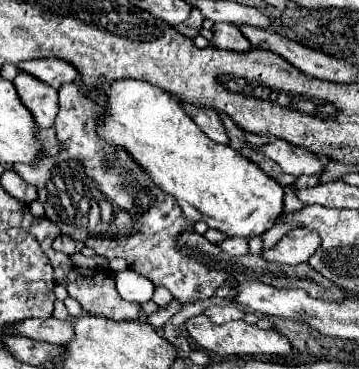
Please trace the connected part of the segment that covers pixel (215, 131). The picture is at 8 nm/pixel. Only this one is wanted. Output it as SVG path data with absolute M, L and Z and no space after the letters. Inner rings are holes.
M183 103L183 107L191 115L191 119L201 127L201 131L209 135L209 139L213 139L217 143L229 143L229 139L225 135L225 127L215 109L191 109L187 103Z

